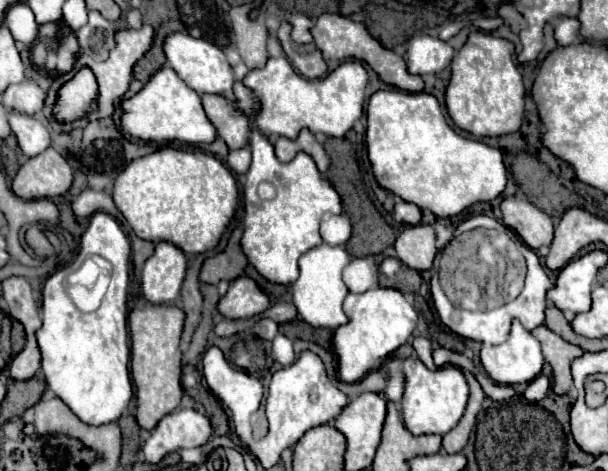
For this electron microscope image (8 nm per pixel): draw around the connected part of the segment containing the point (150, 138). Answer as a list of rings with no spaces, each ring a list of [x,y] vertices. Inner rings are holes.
[[[168,66],[156,70],[146,80],[142,90],[124,102],[122,130],[146,142],[180,140],[188,144],[202,144],[202,142],[212,142],[216,138],[216,128],[208,120],[200,96],[192,88],[188,88],[184,80],[180,80],[176,72]]]

